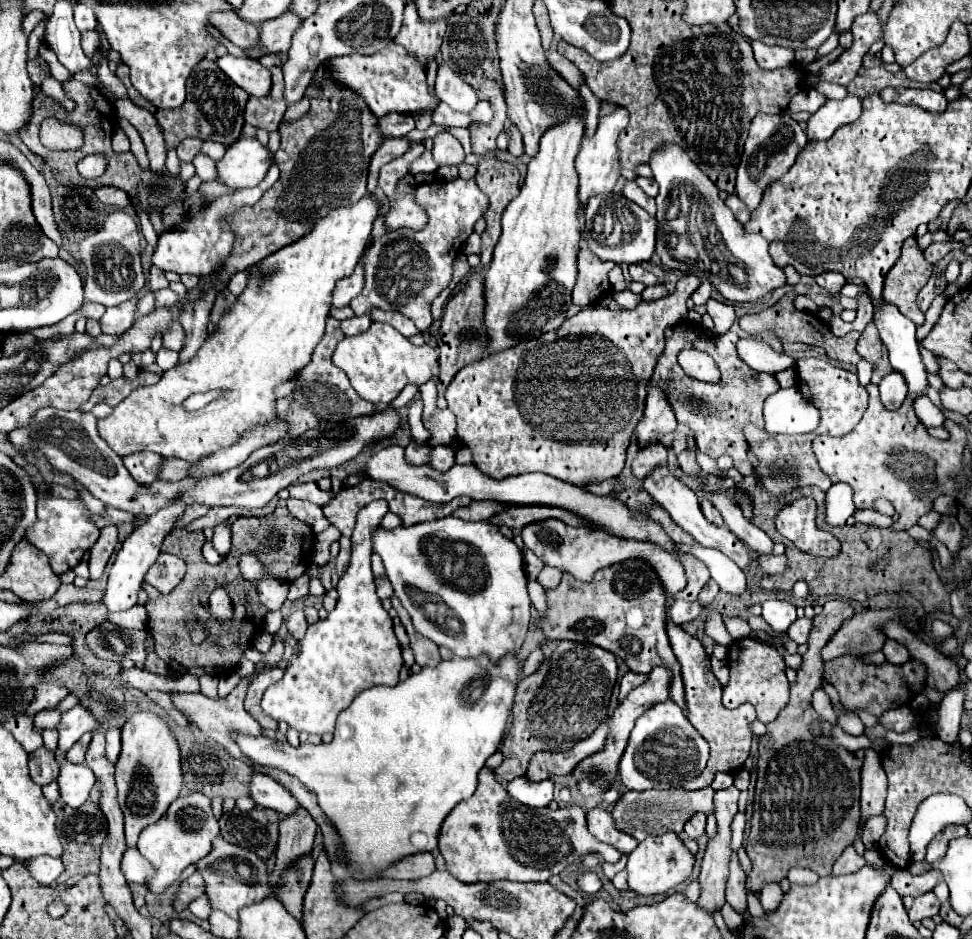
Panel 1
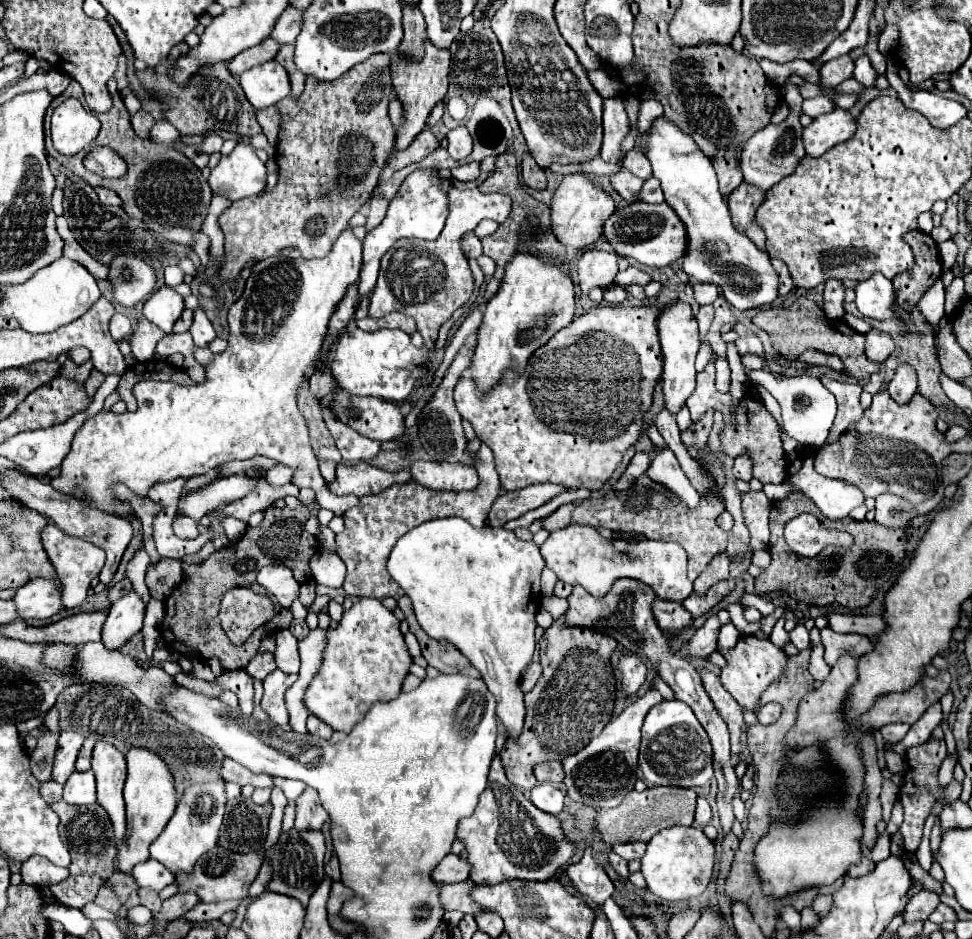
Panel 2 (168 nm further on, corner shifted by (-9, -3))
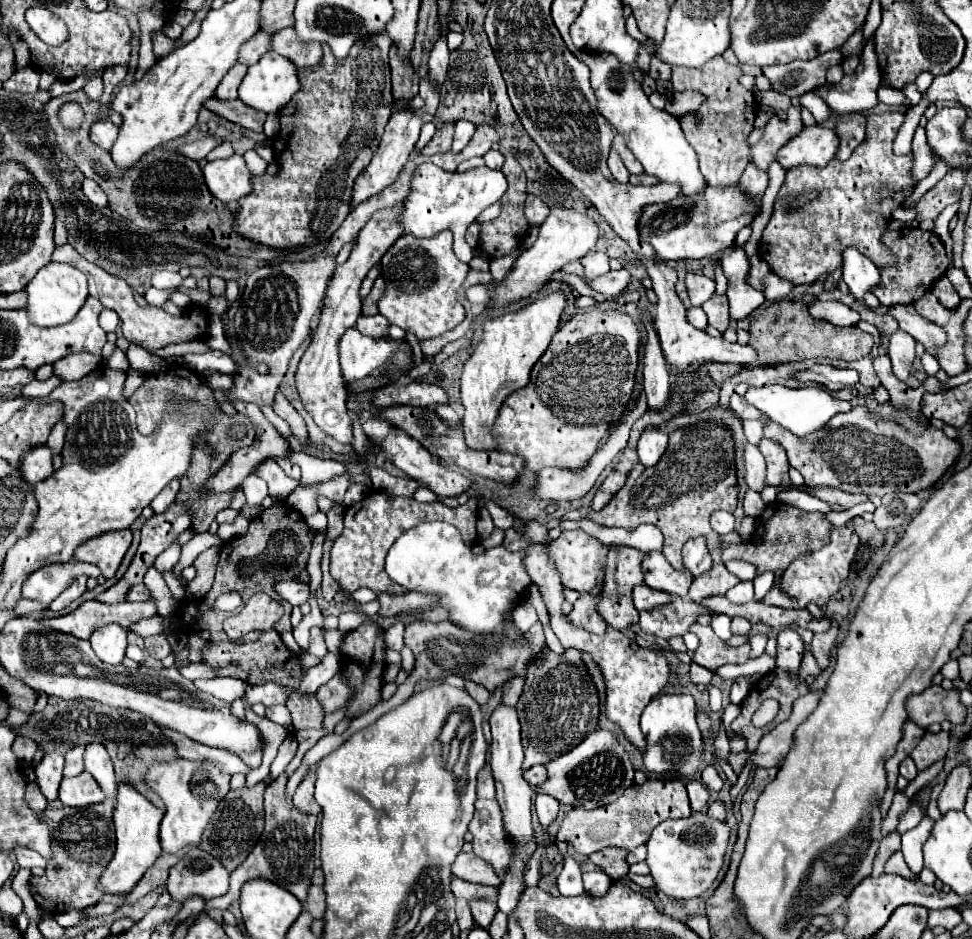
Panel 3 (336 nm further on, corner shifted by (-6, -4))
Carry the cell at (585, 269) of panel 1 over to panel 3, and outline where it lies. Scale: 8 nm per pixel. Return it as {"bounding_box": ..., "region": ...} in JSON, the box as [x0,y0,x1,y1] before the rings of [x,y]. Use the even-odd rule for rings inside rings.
{"bounding_box":[582,251,610,279],"region":[[[590,251],[590,255],[582,257],[582,267],[584,267],[584,277],[586,279],[596,279],[600,275],[606,275],[610,271],[610,257],[600,251]]]}

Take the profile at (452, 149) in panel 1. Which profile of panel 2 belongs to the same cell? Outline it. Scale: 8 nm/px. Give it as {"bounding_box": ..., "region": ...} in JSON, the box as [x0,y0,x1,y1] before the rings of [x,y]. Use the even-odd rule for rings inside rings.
{"bounding_box":[447,126,473,160],"region":[[[465,126],[453,128],[453,130],[447,134],[447,138],[449,138],[447,150],[449,150],[451,158],[455,158],[455,160],[465,160],[465,158],[471,154],[473,142],[471,142],[471,134],[467,132]]]}

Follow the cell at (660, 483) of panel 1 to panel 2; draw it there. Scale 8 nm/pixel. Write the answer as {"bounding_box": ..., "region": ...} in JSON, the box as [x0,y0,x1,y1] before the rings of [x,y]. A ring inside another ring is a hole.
{"bounding_box":[647,448,699,506],"region":[[[659,448],[655,450],[655,456],[649,464],[647,476],[653,482],[659,482],[667,486],[671,492],[675,492],[687,506],[697,506],[699,504],[699,494],[693,490],[689,478],[685,478],[685,472],[681,470],[675,454],[669,448]]]}

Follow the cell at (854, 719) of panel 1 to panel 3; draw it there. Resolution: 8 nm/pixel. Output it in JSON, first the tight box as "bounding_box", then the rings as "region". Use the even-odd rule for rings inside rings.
{"bounding_box":[872,833,900,877],"region":[[[892,833],[890,837],[884,837],[882,843],[880,843],[880,849],[878,849],[878,855],[874,859],[874,867],[872,867],[872,875],[878,877],[882,871],[884,871],[884,863],[888,861],[888,857],[900,849],[900,835],[898,833]]]}

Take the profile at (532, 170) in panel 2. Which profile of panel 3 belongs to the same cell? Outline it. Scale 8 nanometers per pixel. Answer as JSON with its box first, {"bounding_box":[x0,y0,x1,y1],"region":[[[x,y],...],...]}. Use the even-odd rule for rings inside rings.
{"bounding_box":[524,195,550,227],"region":[[[528,195],[524,213],[526,213],[526,219],[528,219],[534,227],[538,227],[538,225],[544,223],[548,211],[550,211],[550,207],[548,207],[540,197],[536,197],[536,195]]]}

